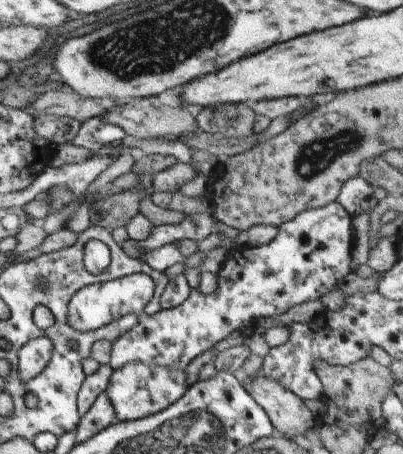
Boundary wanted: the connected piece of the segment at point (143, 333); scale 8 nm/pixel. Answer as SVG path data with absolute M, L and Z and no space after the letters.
M336 200L330 202L327 206L318 209L307 209L306 211L300 212L297 216L294 216L290 221L280 224L278 226L279 231L275 238L273 238L267 244L261 244L260 246L249 247L241 246L238 248L231 248L228 252L228 257L224 261L222 268L215 275L217 277L217 289L212 294L204 294L199 291L199 288L192 288L190 290L189 296L182 302L179 306L161 309L152 315L147 315L145 312L138 314L137 324L127 332L121 334L117 337L117 340L112 342L112 351L110 356L110 365L113 370L116 368L121 368L127 363L142 362L147 364L161 365L167 368L180 368L185 369L185 367L194 359L203 354L206 350L213 348L217 342L223 340L226 336L229 336L231 332L240 332L244 335L251 335L255 332L255 324L259 319L276 318L287 312L290 308L300 305L301 303L307 301L314 301L320 299L324 294L327 294L330 290L338 288L344 277L349 273L349 264L352 263L352 239L351 235L352 228L352 217L350 214L342 207L341 203Z

